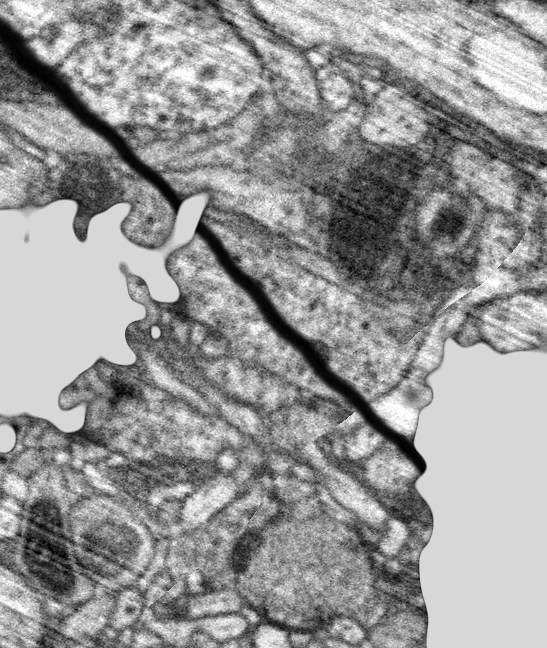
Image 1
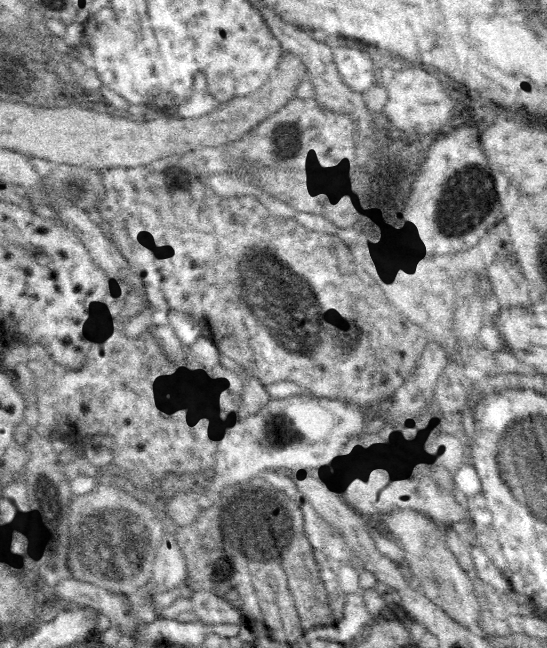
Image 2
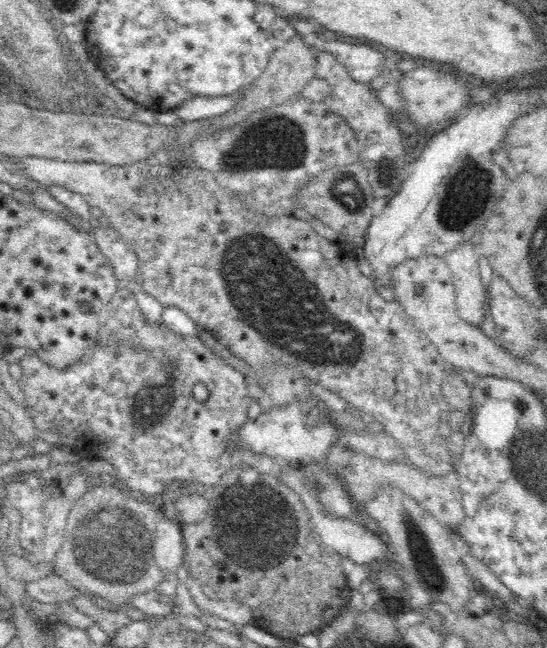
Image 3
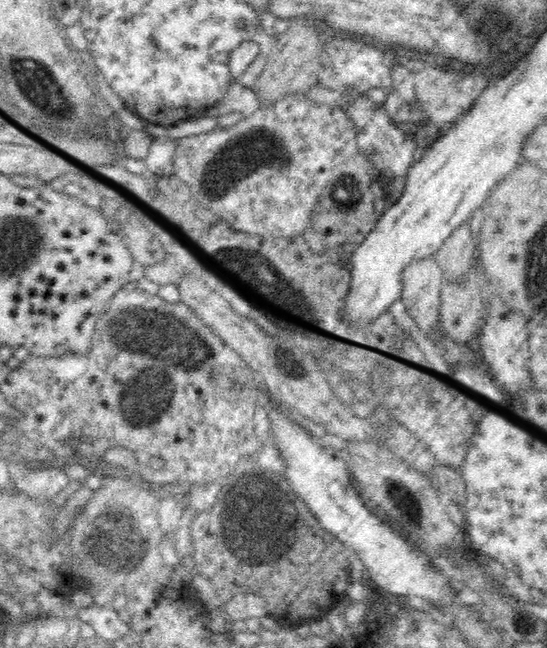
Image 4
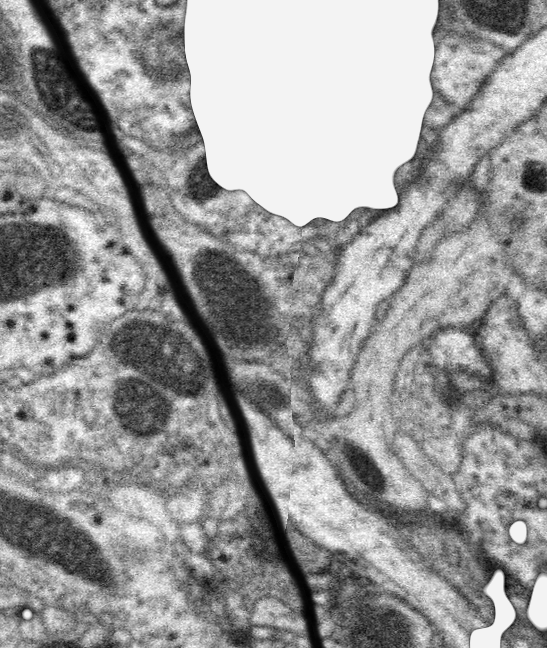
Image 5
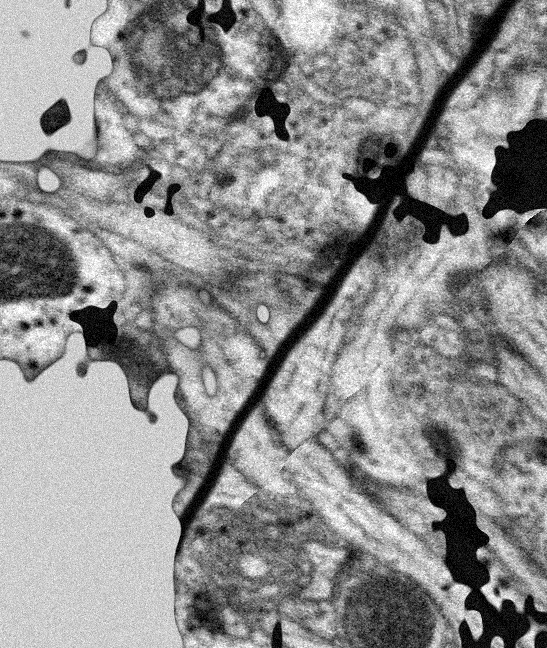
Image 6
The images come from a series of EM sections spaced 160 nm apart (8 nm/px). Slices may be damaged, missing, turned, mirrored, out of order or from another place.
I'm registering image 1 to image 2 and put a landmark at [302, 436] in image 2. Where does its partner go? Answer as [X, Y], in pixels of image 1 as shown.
[303, 436]

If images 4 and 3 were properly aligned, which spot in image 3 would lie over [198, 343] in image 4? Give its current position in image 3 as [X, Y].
[187, 362]

